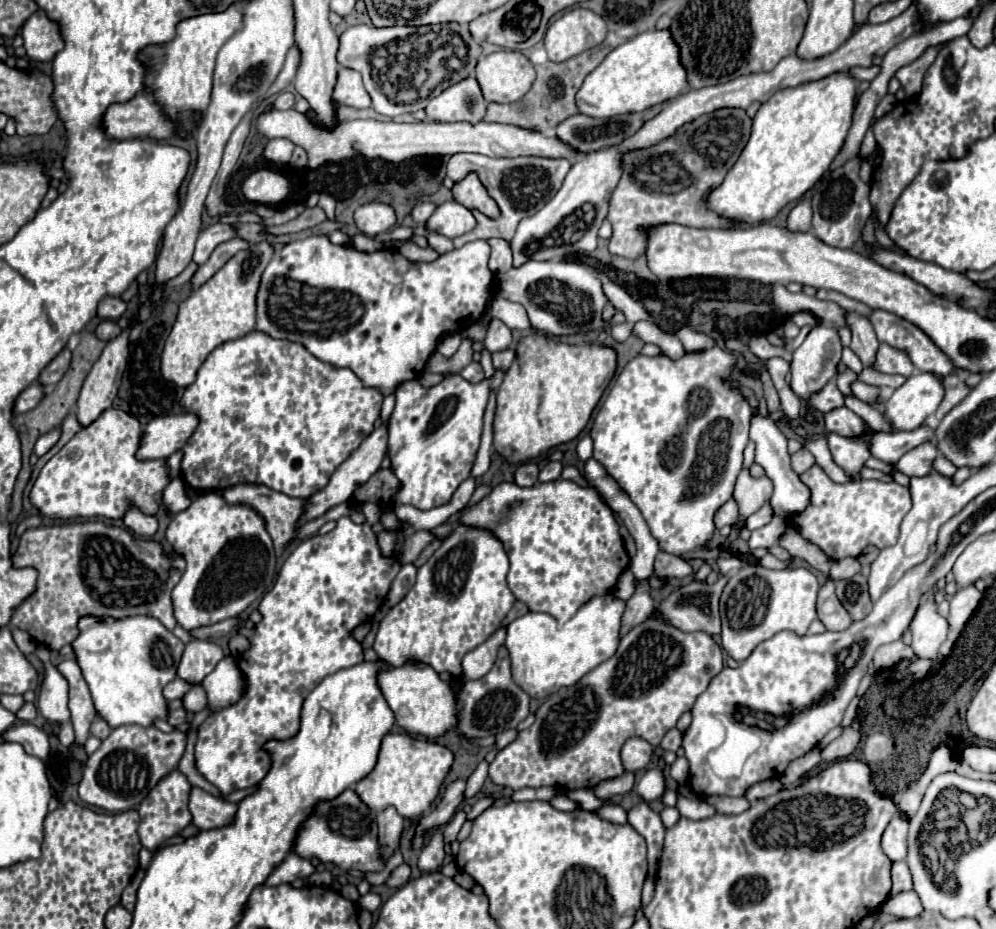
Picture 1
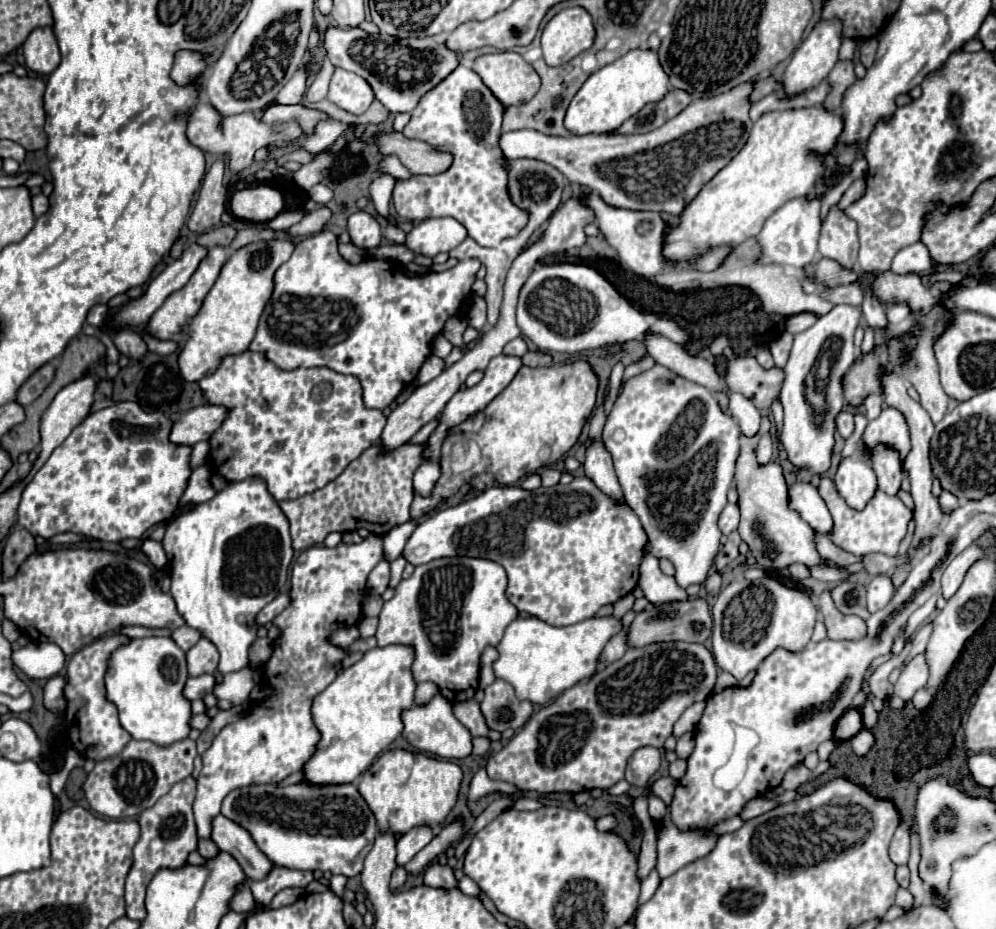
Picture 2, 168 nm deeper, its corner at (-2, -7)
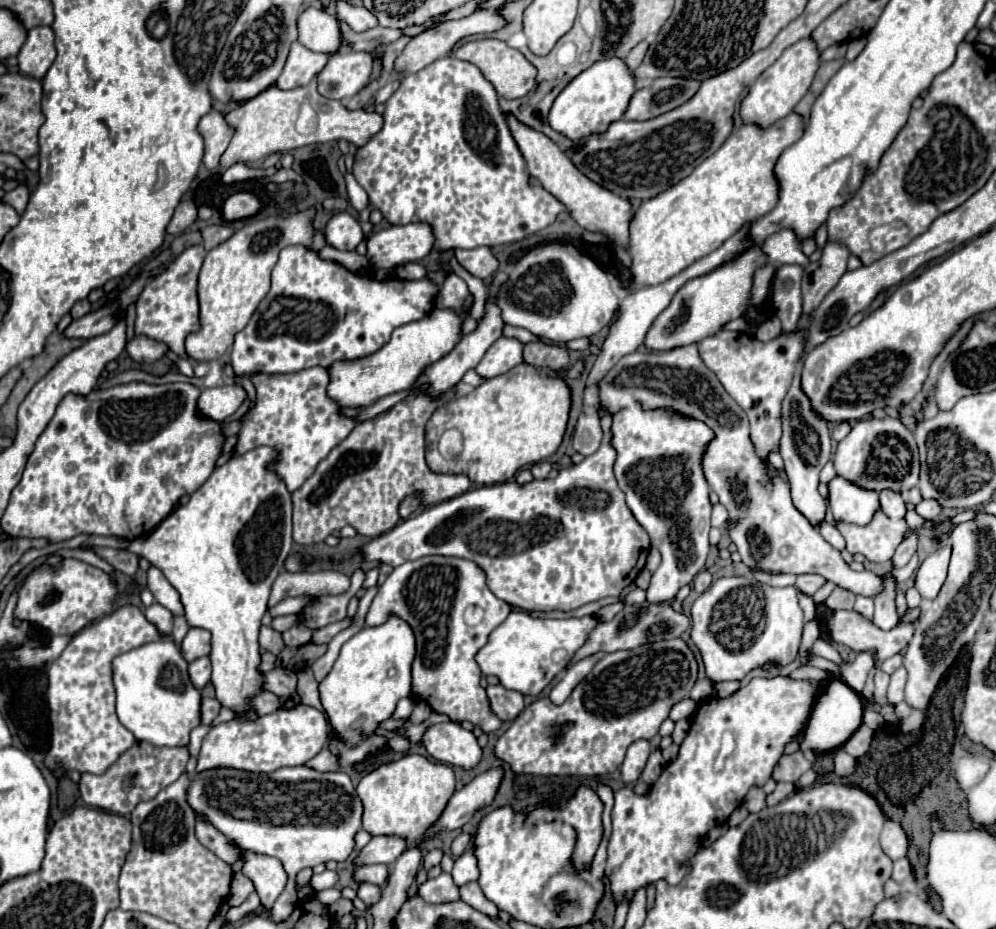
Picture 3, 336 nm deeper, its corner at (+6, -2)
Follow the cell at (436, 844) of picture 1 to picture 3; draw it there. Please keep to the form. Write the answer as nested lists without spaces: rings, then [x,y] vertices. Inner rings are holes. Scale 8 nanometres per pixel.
[[[441,872],[437,878],[429,878],[419,886],[419,896],[425,902],[431,904],[441,904],[441,902],[451,902],[459,898],[459,888],[455,886],[451,874]]]

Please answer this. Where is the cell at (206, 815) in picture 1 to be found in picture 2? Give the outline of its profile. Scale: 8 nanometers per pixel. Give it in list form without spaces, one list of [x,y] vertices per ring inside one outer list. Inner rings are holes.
[[[223,815],[213,819],[213,841],[223,853],[229,853],[241,865],[247,879],[259,881],[271,873],[273,863],[259,851],[251,835],[231,819],[225,819]]]

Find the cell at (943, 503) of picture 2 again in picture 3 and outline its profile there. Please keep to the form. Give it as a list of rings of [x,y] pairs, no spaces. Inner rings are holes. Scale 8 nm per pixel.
[[[933,498],[931,500],[921,500],[919,504],[917,504],[917,514],[921,516],[921,518],[925,518],[925,520],[929,520],[929,518],[935,518],[935,516],[939,516],[941,514],[941,504],[939,502],[933,502]]]

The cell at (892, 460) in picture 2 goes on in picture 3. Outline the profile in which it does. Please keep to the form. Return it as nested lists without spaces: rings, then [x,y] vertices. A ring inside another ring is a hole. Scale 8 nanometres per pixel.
[[[881,490],[879,492],[879,502],[881,502],[881,510],[897,520],[897,518],[903,518],[905,516],[905,502],[901,498],[901,494],[893,492],[893,490]]]

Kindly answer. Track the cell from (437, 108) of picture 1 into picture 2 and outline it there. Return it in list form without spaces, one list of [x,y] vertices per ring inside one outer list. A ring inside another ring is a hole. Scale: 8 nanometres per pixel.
[[[459,65],[451,71],[439,85],[427,91],[419,105],[411,111],[411,119],[403,129],[403,135],[409,139],[421,139],[439,151],[447,151],[453,155],[453,163],[447,171],[439,175],[411,175],[409,179],[397,179],[393,187],[393,207],[401,219],[407,221],[425,221],[429,217],[453,217],[465,229],[467,235],[477,241],[481,247],[497,247],[503,239],[515,237],[529,221],[529,211],[513,205],[507,185],[507,159],[499,147],[501,137],[501,119],[505,107],[499,99],[489,91],[489,87],[481,81],[481,77]]]

